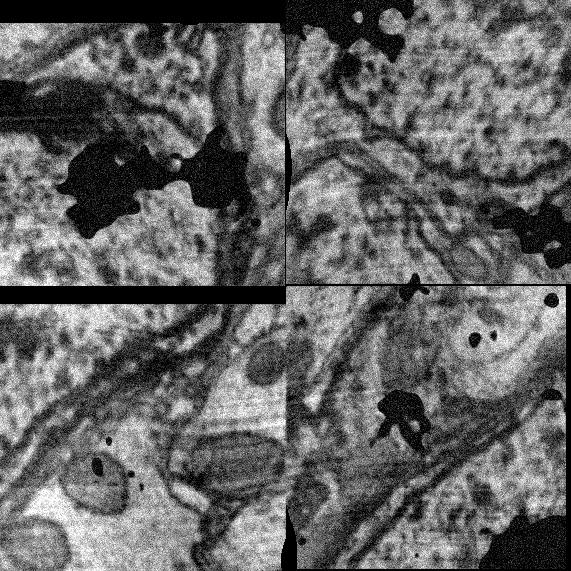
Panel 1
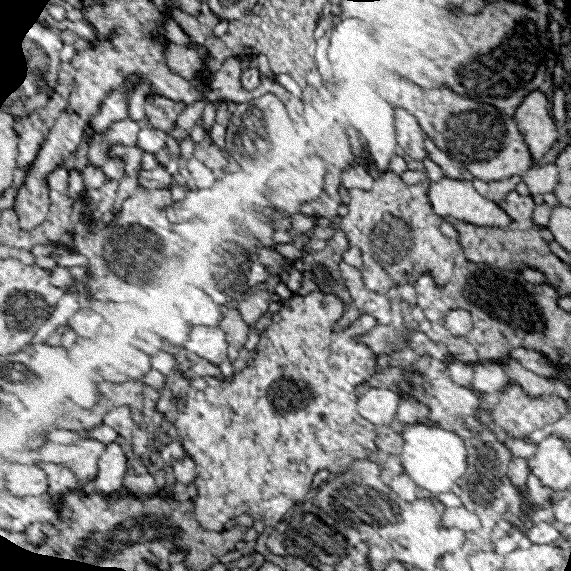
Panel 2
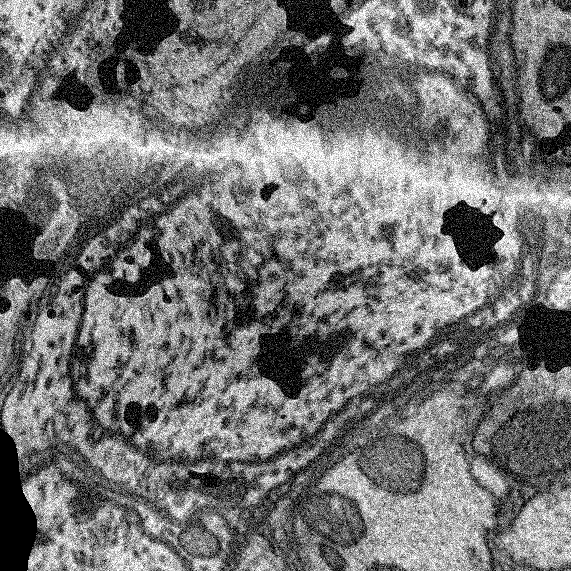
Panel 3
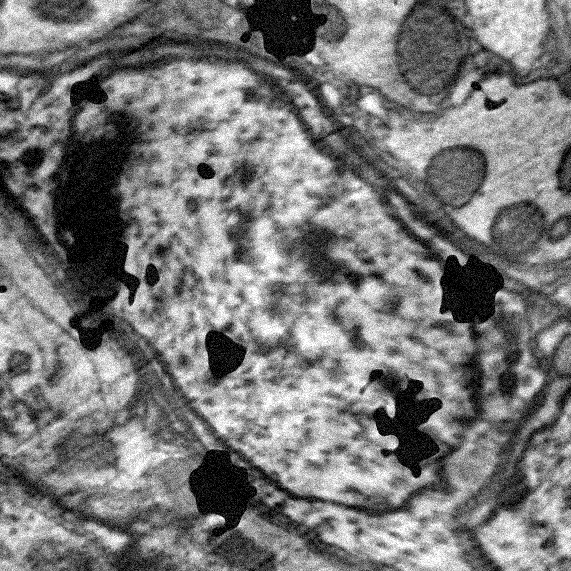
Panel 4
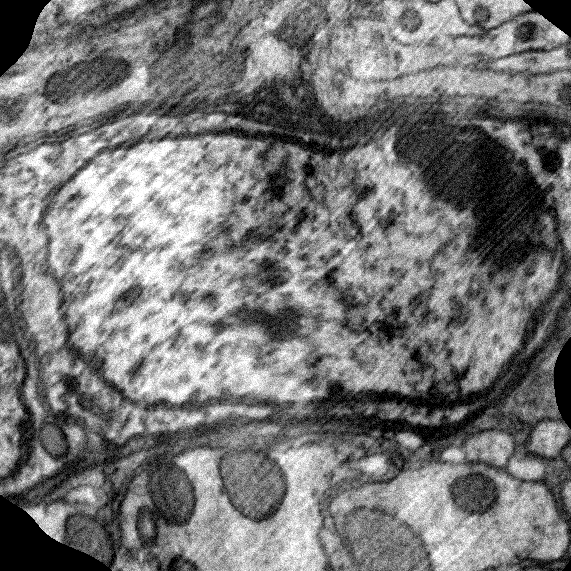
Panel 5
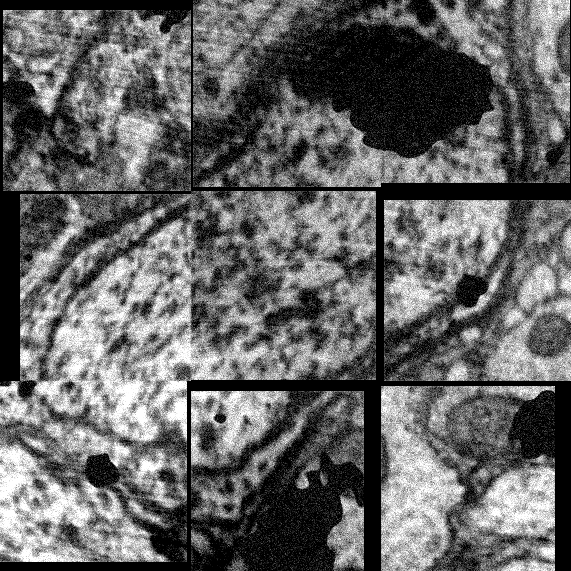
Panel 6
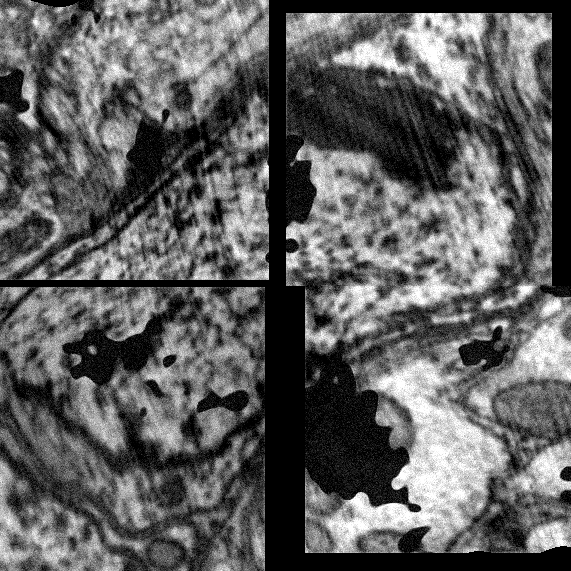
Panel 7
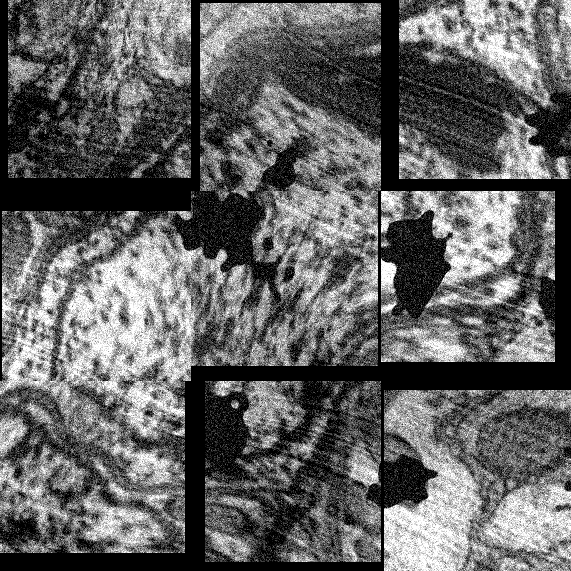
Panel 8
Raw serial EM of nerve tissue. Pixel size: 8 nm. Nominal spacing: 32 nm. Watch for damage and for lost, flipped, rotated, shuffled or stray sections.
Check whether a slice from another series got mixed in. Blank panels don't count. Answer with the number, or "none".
2

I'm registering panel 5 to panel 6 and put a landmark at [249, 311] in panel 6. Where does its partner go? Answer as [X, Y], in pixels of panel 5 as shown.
[233, 290]

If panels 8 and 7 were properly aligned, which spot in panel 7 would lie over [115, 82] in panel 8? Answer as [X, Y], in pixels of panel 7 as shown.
[98, 116]

